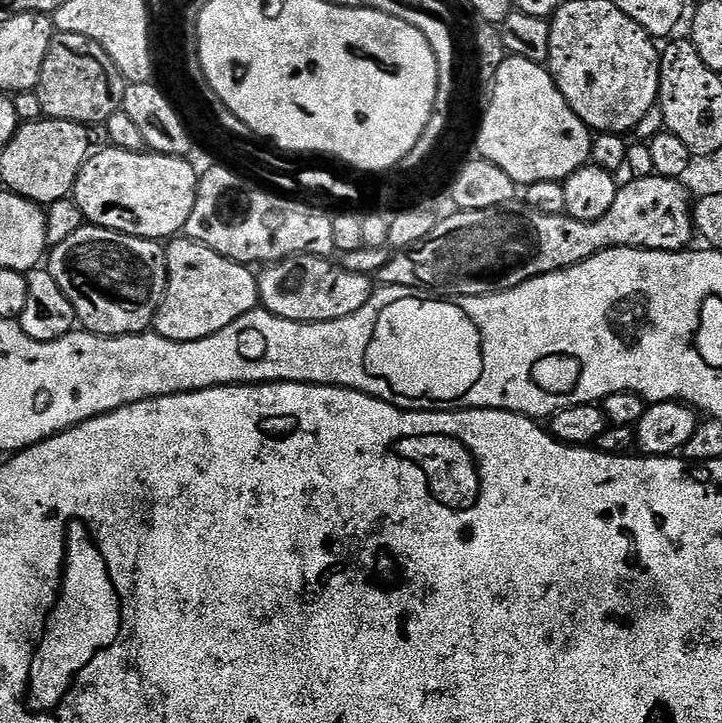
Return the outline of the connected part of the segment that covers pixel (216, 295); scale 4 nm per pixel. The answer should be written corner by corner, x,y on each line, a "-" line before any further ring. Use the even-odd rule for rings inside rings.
176,238
167,245
164,261
168,267
168,285
154,321
154,331
162,338
174,342
194,342
210,338
210,334
226,330
230,322
238,322
238,318
250,314
260,304
257,273
249,265
239,264
210,250
210,246
202,246
187,238

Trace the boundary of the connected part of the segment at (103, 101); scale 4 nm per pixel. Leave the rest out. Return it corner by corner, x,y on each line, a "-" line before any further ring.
56,32
50,42
50,50
46,50
46,62
42,62
42,74
34,91
40,104
40,111
47,119
65,120
85,126
93,126
92,124
103,126
110,118
110,114
123,109
125,87
124,75
114,66
110,54
106,54
106,50
98,46
98,42
82,34

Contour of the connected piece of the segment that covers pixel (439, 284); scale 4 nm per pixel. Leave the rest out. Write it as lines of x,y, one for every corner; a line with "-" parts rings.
655,174
647,175
640,176
637,180
630,181
629,184
621,183
616,189
616,197
614,198
613,204
610,205
610,210
606,210
606,214
602,214
602,218
598,218
594,222
582,222
578,218
570,218
567,214
562,216
558,214
538,214
538,210
530,210
522,202
503,204
490,210
470,210
469,212
453,211
453,216
448,216
445,220
444,217
437,219
434,230
430,230
428,237
421,244
417,244
411,251
393,251
392,257
386,262
386,266
382,266
379,270
379,283
389,288
427,290
429,293
445,298
455,298
457,296
492,296
496,292
505,292
514,286
522,286
522,282
526,282
527,280
533,280
551,272
561,272
562,269
580,264
586,258
590,258
599,252
604,252
608,248
649,248
650,250
658,250
659,252
683,252
691,245
688,243
691,242
692,236
694,240
694,225
692,222
693,197
688,197
688,192
683,188
683,183
680,180
671,180
665,176
657,176

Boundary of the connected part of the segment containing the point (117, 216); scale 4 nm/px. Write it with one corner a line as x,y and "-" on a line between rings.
104,146
101,152
93,151
89,155
78,174
76,185
72,187
72,196
87,223
127,236
141,236
143,240
164,242
183,233
190,218
190,210
194,210
198,172
197,169
192,169
190,161
191,159
182,156
161,156
151,150
131,152

